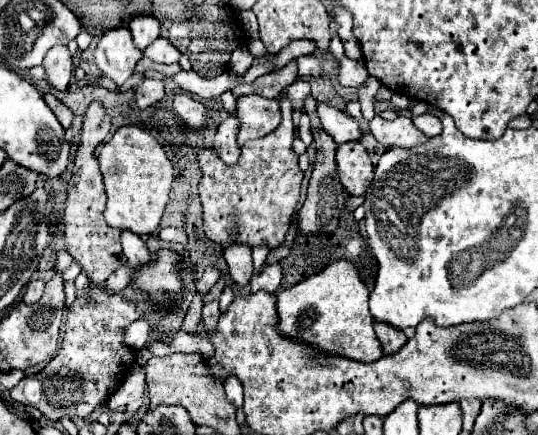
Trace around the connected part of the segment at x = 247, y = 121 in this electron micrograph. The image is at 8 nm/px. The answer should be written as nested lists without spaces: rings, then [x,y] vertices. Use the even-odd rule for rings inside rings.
[[[241,96],[237,98],[237,106],[233,112],[235,118],[239,118],[239,134],[237,142],[239,146],[245,144],[245,140],[261,138],[261,116],[281,116],[279,100],[267,100],[263,96]]]

